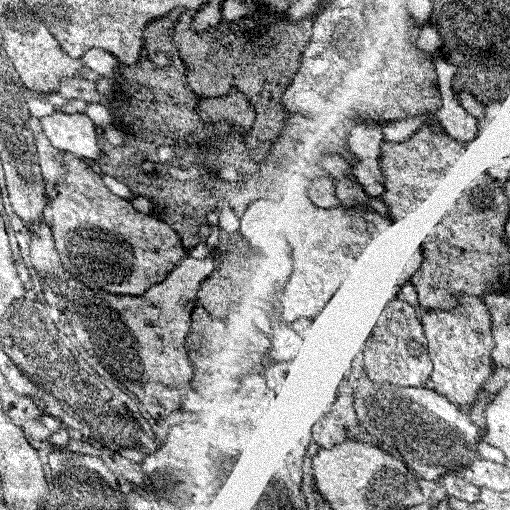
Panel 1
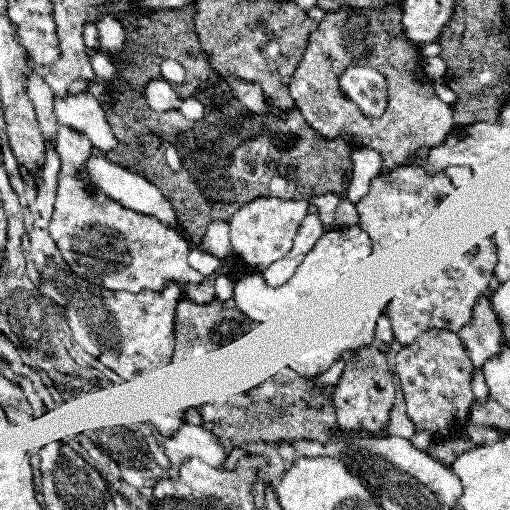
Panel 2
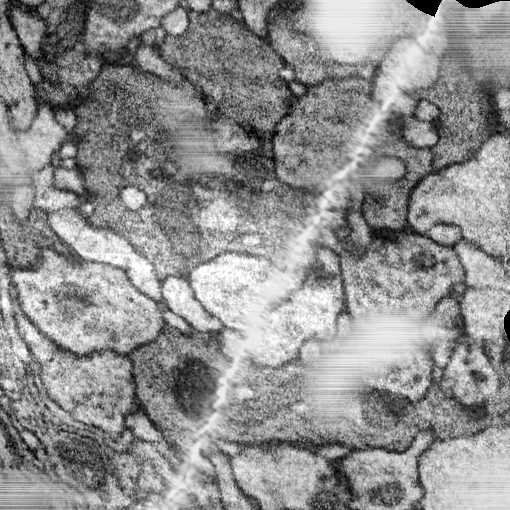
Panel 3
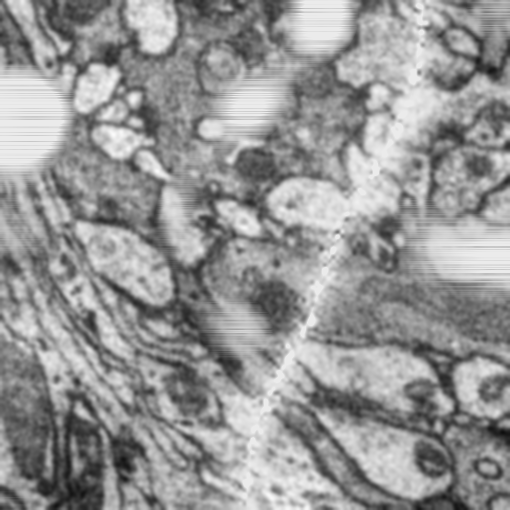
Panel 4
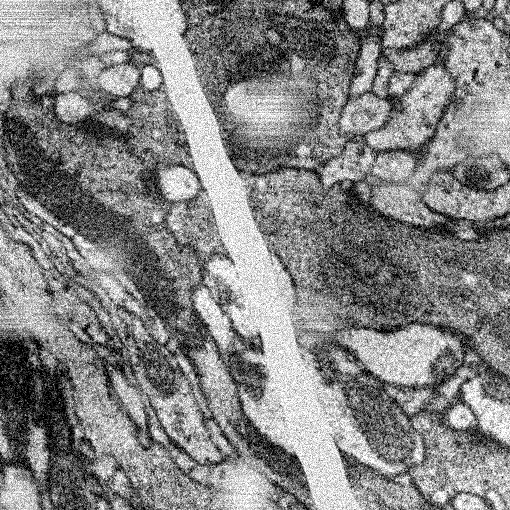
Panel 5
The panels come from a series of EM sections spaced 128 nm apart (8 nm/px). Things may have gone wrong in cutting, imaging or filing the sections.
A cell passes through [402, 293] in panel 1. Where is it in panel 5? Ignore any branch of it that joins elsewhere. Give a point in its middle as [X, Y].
[400, 201]

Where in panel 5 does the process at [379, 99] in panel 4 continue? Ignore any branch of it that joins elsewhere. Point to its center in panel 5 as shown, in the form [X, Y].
[401, 83]

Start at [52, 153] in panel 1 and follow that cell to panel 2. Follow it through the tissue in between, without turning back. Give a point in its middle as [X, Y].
[40, 93]

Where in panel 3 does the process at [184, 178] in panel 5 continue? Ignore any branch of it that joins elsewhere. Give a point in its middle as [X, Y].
[177, 291]

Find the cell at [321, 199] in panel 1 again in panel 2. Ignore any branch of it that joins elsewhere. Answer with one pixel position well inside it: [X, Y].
[328, 204]

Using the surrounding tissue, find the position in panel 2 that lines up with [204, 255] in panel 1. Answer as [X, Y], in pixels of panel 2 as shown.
[199, 253]

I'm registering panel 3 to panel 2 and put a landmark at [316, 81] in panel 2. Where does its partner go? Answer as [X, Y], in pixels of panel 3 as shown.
[289, 139]

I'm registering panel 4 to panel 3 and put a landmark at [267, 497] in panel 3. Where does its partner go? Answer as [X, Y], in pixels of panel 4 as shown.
[353, 415]

